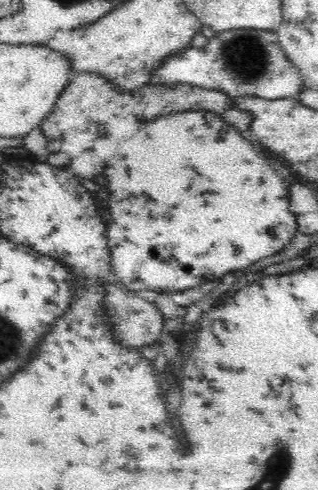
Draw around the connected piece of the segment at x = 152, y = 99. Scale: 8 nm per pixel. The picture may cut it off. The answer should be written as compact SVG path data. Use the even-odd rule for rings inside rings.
M94 72L75 73L71 82L65 86L49 116L40 124L40 129L48 140L62 140L61 151L69 156L75 152L69 150L93 150L101 160L113 156L120 140L130 139L139 126L149 120L173 114L173 112L195 112L206 110L221 114L233 128L241 133L250 128L250 114L234 106L232 98L219 91L191 87L185 84L173 84L171 87L150 86L119 92L113 83Z

